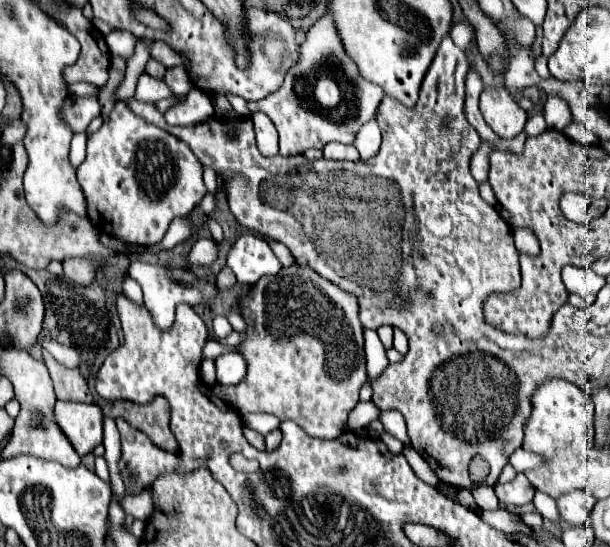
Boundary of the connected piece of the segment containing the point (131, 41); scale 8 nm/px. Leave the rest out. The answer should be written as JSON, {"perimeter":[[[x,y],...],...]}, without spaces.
{"perimeter":[[[112,31],[110,35],[106,35],[106,43],[112,55],[120,55],[124,59],[130,59],[136,47],[136,39],[128,31]]]}

